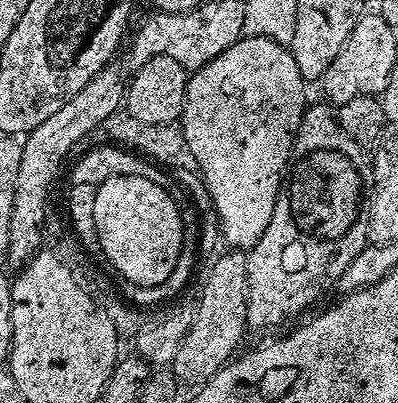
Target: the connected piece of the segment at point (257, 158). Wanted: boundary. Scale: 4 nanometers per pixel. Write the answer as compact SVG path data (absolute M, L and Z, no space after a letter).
M243 36L241 41L236 42L228 51L224 51L219 57L210 61L203 69L197 70L189 78L186 88L186 108L184 116L180 121L180 128L186 136L186 145L190 153L196 159L202 176L206 178L206 186L214 200L214 206L218 212L218 220L222 222L222 236L227 246L238 251L249 251L268 227L268 223L274 214L274 204L278 198L278 191L284 181L284 174L288 169L288 162L292 156L292 138L298 132L298 124L302 121L302 115L307 108L306 101L307 82L300 75L300 67L296 67L296 59L291 55L289 48L280 43L276 43L267 37Z

